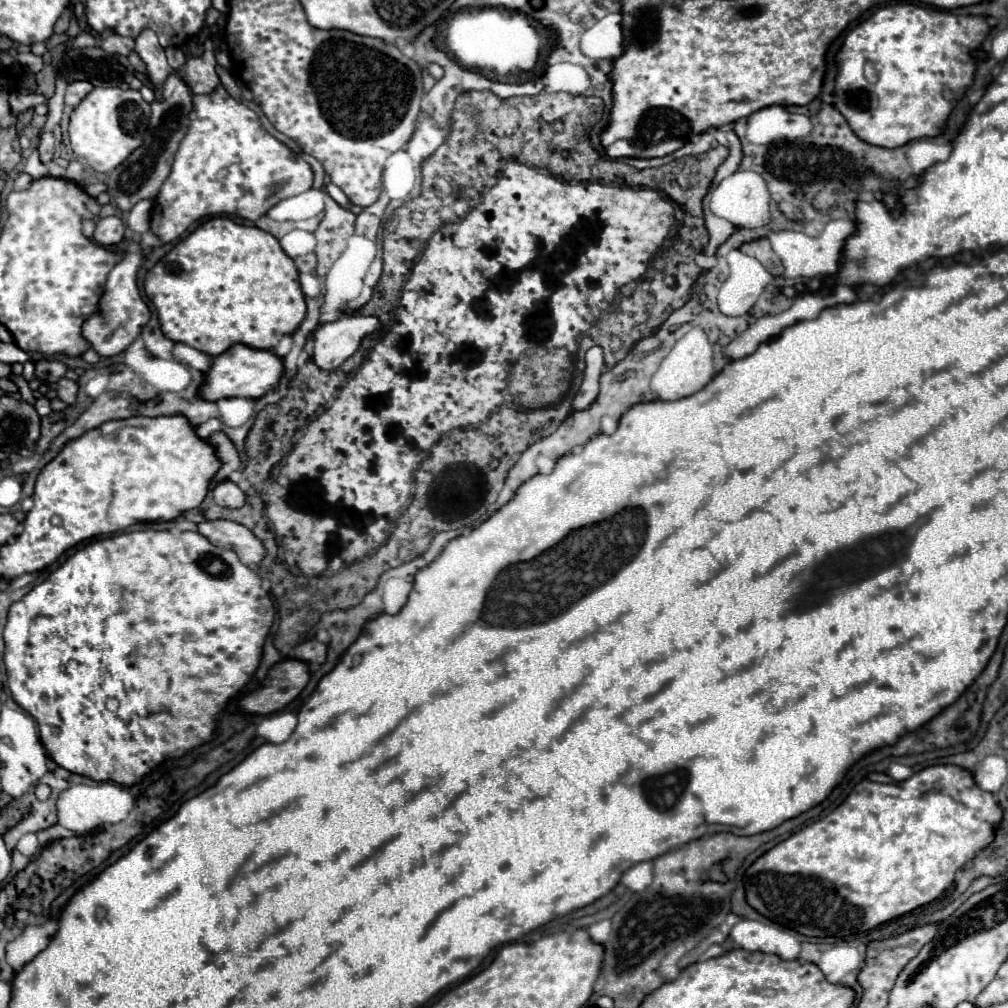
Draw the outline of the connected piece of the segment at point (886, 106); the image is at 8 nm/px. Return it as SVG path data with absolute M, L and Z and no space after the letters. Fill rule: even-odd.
M908 1L885 4L864 23L854 27L844 39L844 47L838 53L840 71L836 77L834 107L846 117L852 131L870 145L896 149L914 139L938 137L946 127L950 111L964 97L964 91L974 83L978 59L972 57L970 51L980 49L980 43L988 37L988 33L990 25L984 17L955 15L947 10L924 7ZM866 61L870 61L876 69L876 85L868 83L864 77Z

